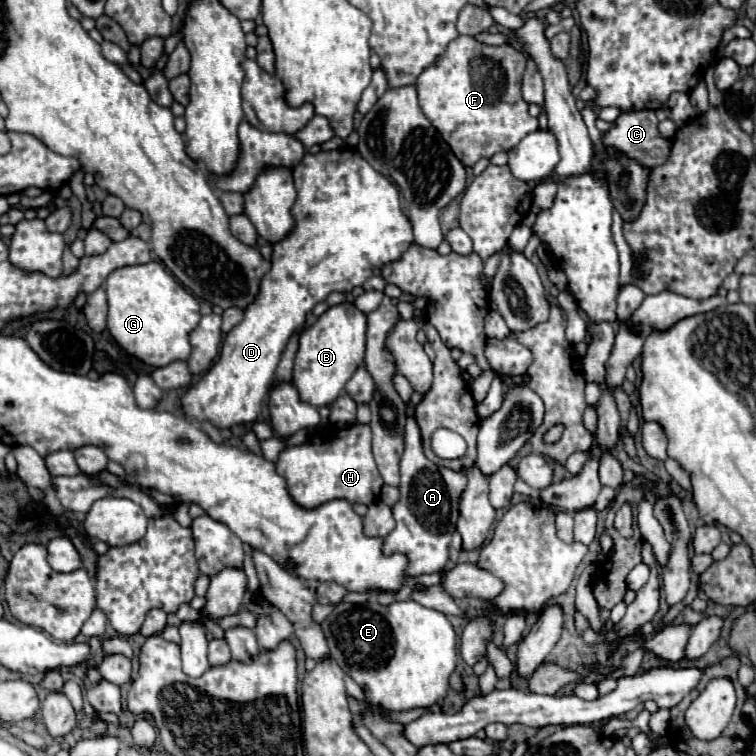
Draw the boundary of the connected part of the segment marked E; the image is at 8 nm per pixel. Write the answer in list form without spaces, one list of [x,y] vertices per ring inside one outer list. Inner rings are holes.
[[[411,599],[393,601],[389,607],[375,601],[361,605],[339,603],[321,627],[335,663],[363,687],[371,703],[377,703],[387,711],[409,711],[415,707],[429,707],[447,695],[449,675],[457,665],[457,637],[449,619],[441,611],[423,607]]]

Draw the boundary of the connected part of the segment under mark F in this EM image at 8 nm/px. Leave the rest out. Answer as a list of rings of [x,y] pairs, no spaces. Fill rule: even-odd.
[[[459,35],[457,39],[453,39],[453,43],[449,43],[449,47],[437,59],[437,63],[429,65],[417,77],[415,87],[417,87],[419,105],[425,117],[449,143],[449,147],[463,161],[463,165],[473,167],[481,157],[491,159],[499,151],[509,151],[525,135],[539,129],[537,119],[527,113],[527,103],[521,97],[521,73],[525,71],[525,63],[527,63],[527,55],[509,43],[501,47],[491,47],[491,45],[479,43],[475,37]]]

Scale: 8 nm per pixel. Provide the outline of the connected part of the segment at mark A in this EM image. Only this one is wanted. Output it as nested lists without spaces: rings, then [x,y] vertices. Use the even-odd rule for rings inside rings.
[[[407,417],[405,423],[405,449],[401,455],[401,499],[393,505],[393,517],[397,527],[385,537],[383,551],[385,555],[403,553],[409,559],[409,567],[405,575],[423,575],[423,573],[439,573],[449,561],[449,543],[457,523],[457,503],[461,491],[465,489],[465,475],[455,473],[447,467],[435,467],[425,455],[421,447],[419,427],[413,417]]]

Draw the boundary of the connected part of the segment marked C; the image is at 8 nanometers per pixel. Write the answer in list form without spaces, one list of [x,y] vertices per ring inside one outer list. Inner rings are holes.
[[[655,111],[621,113],[613,127],[603,133],[603,143],[617,147],[643,167],[657,167],[667,161],[671,141],[659,137]]]

